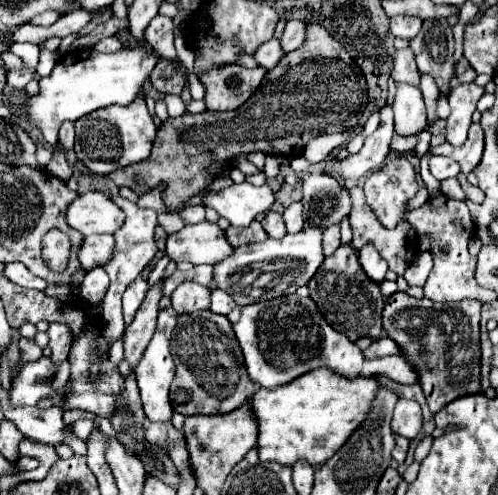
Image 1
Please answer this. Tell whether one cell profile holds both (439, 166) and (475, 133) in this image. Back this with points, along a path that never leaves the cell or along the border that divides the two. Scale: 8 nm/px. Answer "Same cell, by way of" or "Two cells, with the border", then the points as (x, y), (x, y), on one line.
Two cells, with the border (433, 155), (451, 157), (451, 159), (454, 159), (461, 166), (461, 173)

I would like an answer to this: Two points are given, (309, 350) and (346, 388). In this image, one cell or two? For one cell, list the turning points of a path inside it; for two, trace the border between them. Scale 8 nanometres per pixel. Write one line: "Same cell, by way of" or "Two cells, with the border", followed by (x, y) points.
Two cells, with the border (272, 390), (285, 386), (287, 383), (292, 383), (301, 375), (319, 367), (329, 367), (329, 369), (351, 379), (358, 376), (378, 376)

